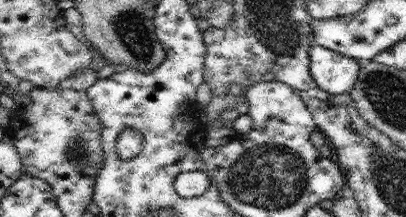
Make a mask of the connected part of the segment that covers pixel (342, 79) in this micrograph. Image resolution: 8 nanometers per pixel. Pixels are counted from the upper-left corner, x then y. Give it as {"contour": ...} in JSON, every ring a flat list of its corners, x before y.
{"contour":[[315,43,311,44,309,57,312,78,320,89,334,96,350,94,361,62]]}

